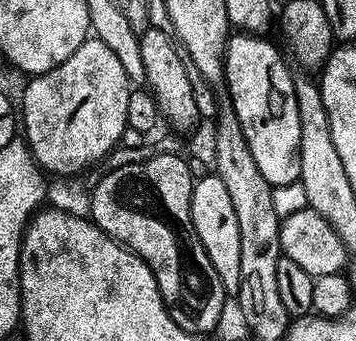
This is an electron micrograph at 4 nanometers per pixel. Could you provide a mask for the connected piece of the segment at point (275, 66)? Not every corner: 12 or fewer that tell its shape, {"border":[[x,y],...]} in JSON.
{"border":[[230,35],[227,99],[259,174],[301,179],[299,106],[286,57]]}

